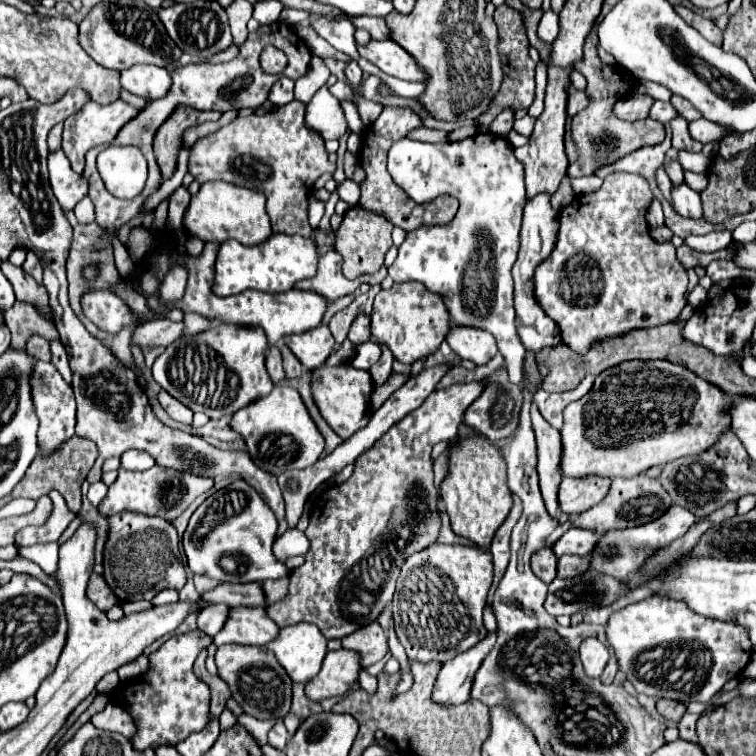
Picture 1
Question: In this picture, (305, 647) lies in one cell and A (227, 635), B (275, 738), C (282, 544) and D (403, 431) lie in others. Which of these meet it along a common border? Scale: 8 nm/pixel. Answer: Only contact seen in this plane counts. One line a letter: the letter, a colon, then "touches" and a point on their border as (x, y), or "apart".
A: touches (274, 638)
B: apart
C: apart
D: touches (312, 625)

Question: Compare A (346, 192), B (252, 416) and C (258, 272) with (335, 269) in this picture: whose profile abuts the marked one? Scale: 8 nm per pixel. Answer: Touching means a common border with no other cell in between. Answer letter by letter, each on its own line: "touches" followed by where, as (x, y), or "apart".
A: apart
B: apart
C: touches (313, 275)

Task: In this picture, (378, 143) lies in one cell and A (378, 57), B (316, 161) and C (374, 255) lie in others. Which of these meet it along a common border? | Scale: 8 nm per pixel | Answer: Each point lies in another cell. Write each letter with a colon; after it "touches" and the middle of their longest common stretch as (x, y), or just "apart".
A: apart
B: apart
C: touches (377, 214)

